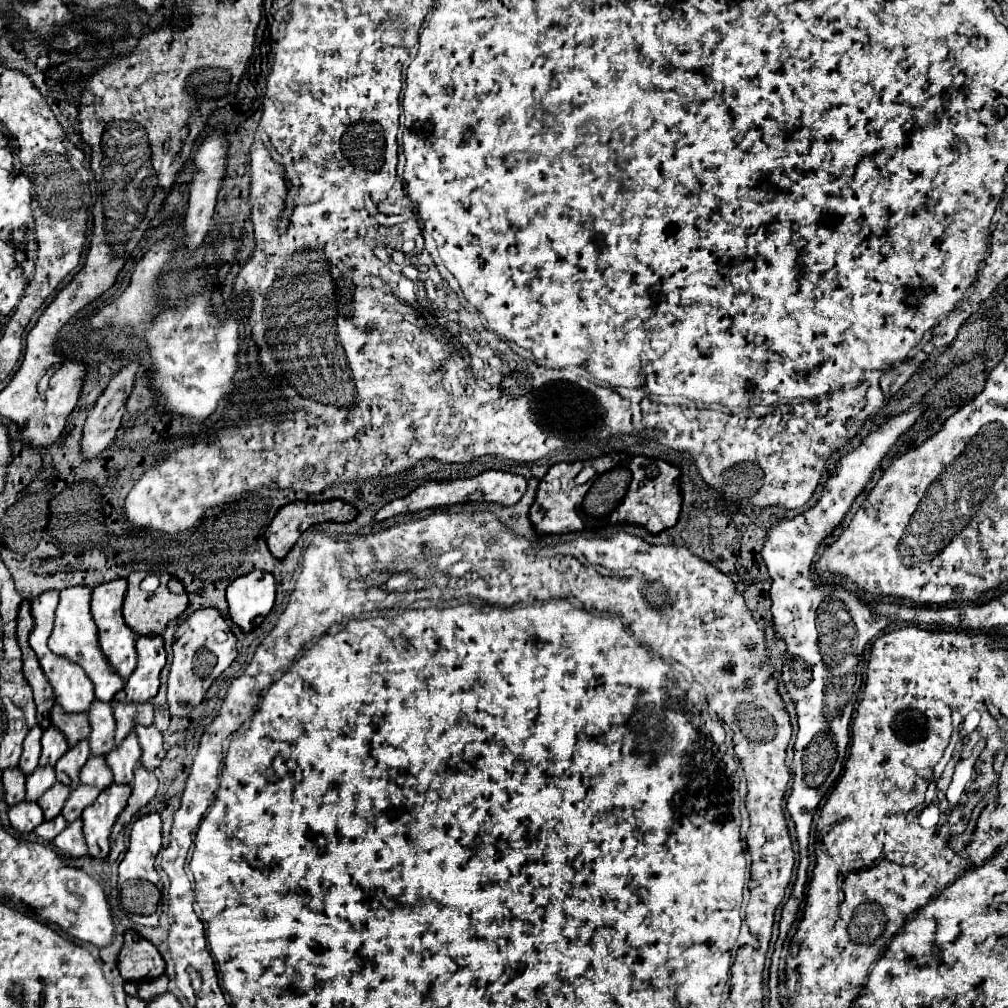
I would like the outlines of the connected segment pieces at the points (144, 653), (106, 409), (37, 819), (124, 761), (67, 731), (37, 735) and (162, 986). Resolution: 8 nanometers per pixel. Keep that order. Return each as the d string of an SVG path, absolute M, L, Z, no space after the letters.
M163 637L137 639L137 667L113 703L145 703L157 695L159 673L165 667Z
M137 361L123 367L107 385L103 395L97 399L93 411L89 413L83 437L81 437L81 457L83 461L95 459L99 453L103 453L113 437L115 431L121 425L121 417L125 413L125 399L129 397L133 389L133 379L137 373Z
M19 803L17 807L9 809L9 821L15 831L31 833L45 819L43 819L43 811L37 803Z
M135 733L127 735L127 739L121 743L121 747L117 747L109 755L105 755L105 761L115 777L113 783L131 785L133 771L139 765L139 757L141 757L141 749L139 749L139 741L137 741Z
M57 705L51 711L51 725L65 735L69 747L75 747L79 741L89 737L87 715L65 715L65 711L61 711Z
M35 725L23 741L23 753L19 759L19 769L25 775L31 775L37 769L39 755L41 755L41 735L43 735L43 731Z
M161 975L155 981L143 981L139 985L129 985L129 987L125 987L125 991L131 997L143 999L143 1001L151 1001L151 999L167 993L167 981L169 981L167 975Z

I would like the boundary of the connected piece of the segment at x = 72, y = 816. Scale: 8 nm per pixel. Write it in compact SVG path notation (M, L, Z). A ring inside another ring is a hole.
M77 787L77 789L73 789L65 807L63 807L63 811L61 811L65 821L73 823L75 819L79 819L83 809L89 807L97 799L97 795L99 795L99 791L95 787Z

